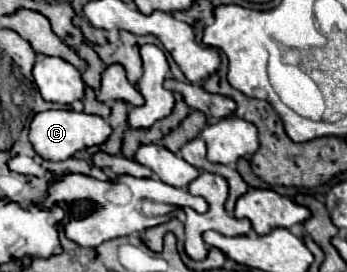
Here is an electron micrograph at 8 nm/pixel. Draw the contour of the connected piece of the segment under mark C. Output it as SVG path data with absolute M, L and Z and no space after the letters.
M63 109L63 111L41 111L41 113L37 113L31 121L29 141L31 141L33 149L43 159L47 159L47 161L65 161L65 159L73 157L77 151L81 151L85 147L105 143L109 139L109 135L111 135L111 125L103 117Z

